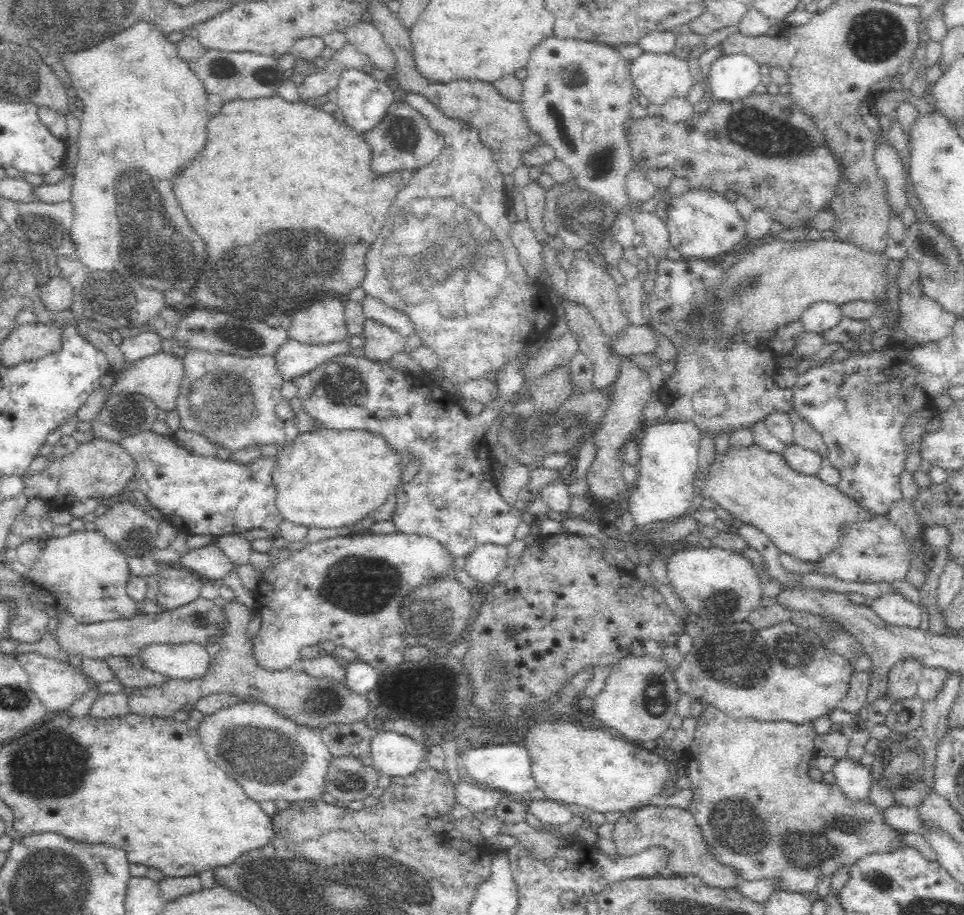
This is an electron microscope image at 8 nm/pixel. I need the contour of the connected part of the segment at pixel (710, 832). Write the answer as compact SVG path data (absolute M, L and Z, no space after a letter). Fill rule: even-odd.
M706 707L700 718L696 721L696 728L692 746L688 748L685 755L686 775L689 778L689 788L692 791L692 802L689 806L690 812L694 815L698 825L702 827L704 839L712 845L712 848L717 854L717 858L723 863L730 863L736 869L742 871L744 880L760 880L767 878L776 878L778 881L784 881L782 890L804 892L807 895L814 896L816 891L816 884L819 883L820 878L831 878L831 874L837 870L838 867L846 865L849 868L856 860L860 860L864 856L870 855L870 852L890 852L896 847L903 847L904 843L900 841L901 833L895 832L883 824L882 810L870 801L854 802L848 800L846 795L841 791L841 788L834 783L814 782L812 777L808 775L810 770L810 760L816 757L816 739L819 735L814 730L814 722L807 721L804 724L797 724L793 721L778 721L776 723L764 723L759 721L736 721L730 719L730 716L716 711L712 707Z

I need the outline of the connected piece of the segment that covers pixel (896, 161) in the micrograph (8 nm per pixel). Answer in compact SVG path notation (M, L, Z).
M879 138L876 158L878 173L888 181L889 205L902 214L908 198L906 197L907 170L902 164L897 150L889 143L882 143Z

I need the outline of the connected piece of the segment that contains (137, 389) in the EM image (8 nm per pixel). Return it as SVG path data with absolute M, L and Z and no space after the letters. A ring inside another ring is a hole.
M159 352L148 358L127 364L120 374L116 375L116 384L109 387L111 394L128 392L140 393L150 397L158 408L164 411L174 410L176 400L182 392L182 386L185 382L184 359L176 353Z

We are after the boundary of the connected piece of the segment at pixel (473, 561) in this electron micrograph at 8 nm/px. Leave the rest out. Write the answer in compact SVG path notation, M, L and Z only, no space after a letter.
M492 543L478 545L463 559L464 570L481 586L492 583L505 570L512 571L513 568L509 568L508 564L510 564L508 545Z

